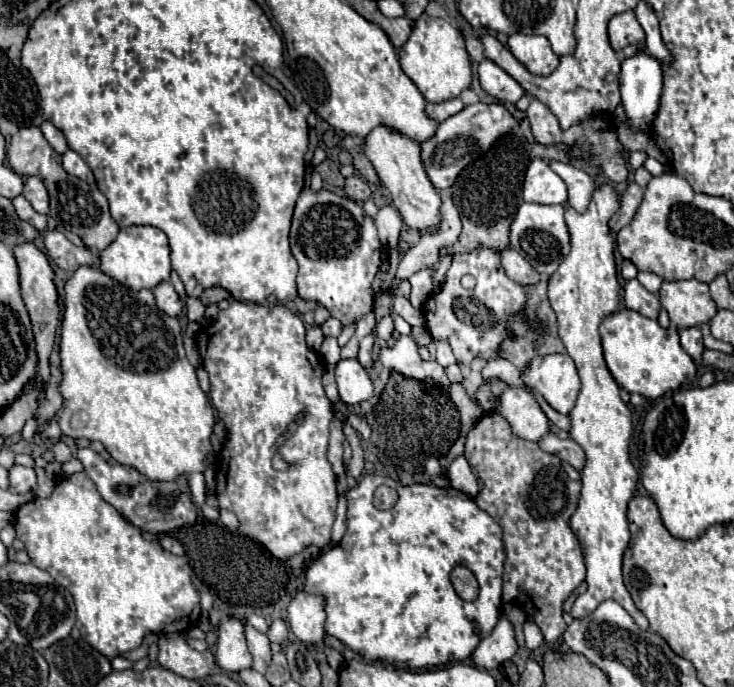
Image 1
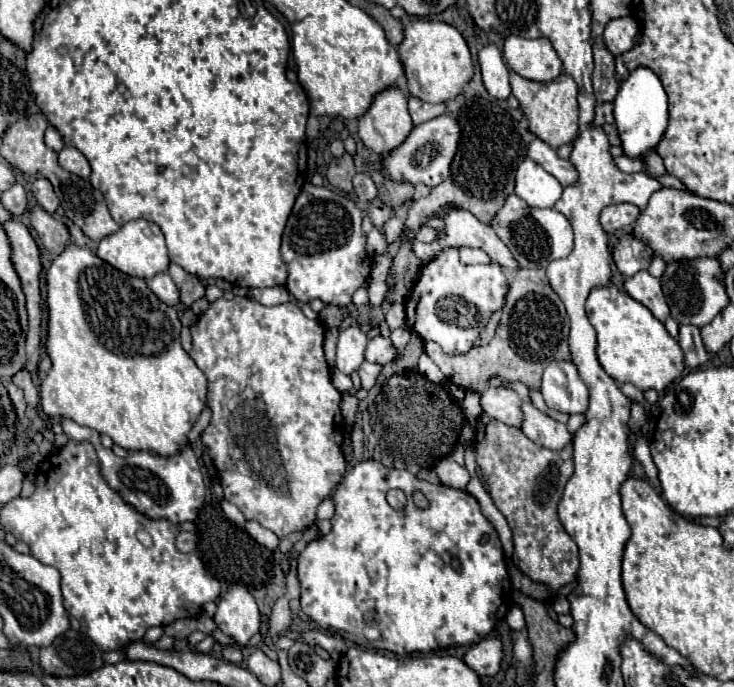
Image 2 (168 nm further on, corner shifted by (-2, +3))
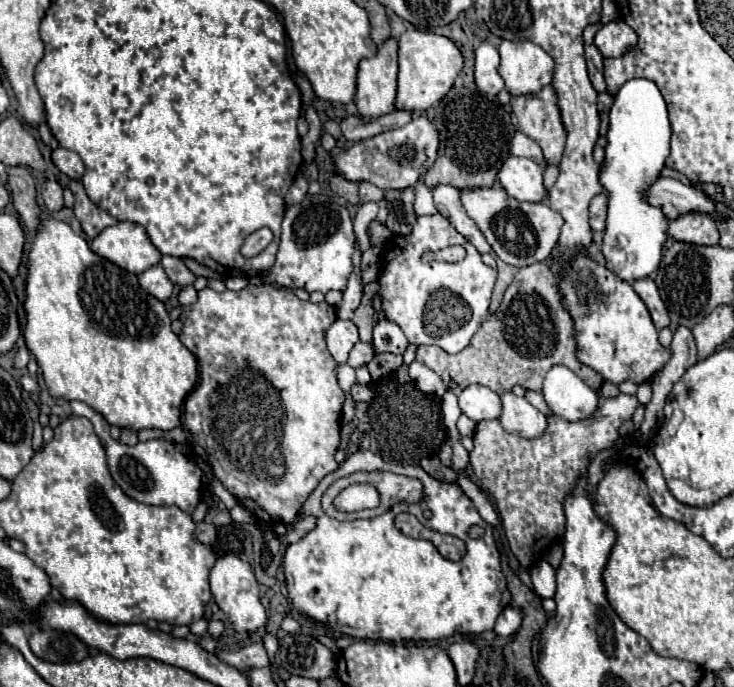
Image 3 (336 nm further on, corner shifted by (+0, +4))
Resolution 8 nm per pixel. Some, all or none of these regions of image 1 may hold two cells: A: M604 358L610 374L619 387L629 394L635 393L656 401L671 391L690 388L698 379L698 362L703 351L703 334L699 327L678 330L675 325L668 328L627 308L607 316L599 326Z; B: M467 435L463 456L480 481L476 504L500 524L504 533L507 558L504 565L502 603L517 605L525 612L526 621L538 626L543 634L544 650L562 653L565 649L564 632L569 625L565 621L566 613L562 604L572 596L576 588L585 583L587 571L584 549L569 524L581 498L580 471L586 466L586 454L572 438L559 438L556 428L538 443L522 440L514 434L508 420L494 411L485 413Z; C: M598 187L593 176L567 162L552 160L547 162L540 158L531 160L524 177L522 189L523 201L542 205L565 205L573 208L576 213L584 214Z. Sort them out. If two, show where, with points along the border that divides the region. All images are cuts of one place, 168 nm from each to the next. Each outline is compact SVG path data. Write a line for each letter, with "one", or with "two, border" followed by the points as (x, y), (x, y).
A: two, border (679, 330), (679, 343), (697, 362)
B: two, border (536, 443), (549, 453), (553, 453), (567, 461), (579, 471)
C: two, border (549, 162), (551, 169), (567, 187), (566, 205)

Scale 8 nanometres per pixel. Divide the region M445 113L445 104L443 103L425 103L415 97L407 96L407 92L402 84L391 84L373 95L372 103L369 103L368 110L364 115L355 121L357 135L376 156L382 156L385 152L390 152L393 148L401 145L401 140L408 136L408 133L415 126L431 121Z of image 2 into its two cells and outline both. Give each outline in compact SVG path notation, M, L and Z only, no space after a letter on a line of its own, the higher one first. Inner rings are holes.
M391 84L373 95L372 103L369 103L368 110L364 115L355 121L357 135L376 156L382 156L385 152L390 152L393 148L401 145L401 140L408 136L408 133L415 127L412 124L410 114L408 114L407 92L402 84Z
M409 97L408 99L408 114L412 119L412 124L415 126L425 123L425 121L431 121L440 115L445 113L445 104L443 103L425 103L425 101L420 101L420 99L415 99L415 97Z

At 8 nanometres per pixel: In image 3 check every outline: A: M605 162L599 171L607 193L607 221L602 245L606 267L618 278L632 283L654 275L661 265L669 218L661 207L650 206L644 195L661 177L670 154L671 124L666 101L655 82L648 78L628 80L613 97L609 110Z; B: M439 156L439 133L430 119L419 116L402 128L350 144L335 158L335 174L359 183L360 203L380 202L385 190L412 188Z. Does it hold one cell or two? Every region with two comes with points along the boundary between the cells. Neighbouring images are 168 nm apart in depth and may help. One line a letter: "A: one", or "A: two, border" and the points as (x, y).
A: one
B: two, border (359, 183), (362, 180), (367, 180), (384, 191)

